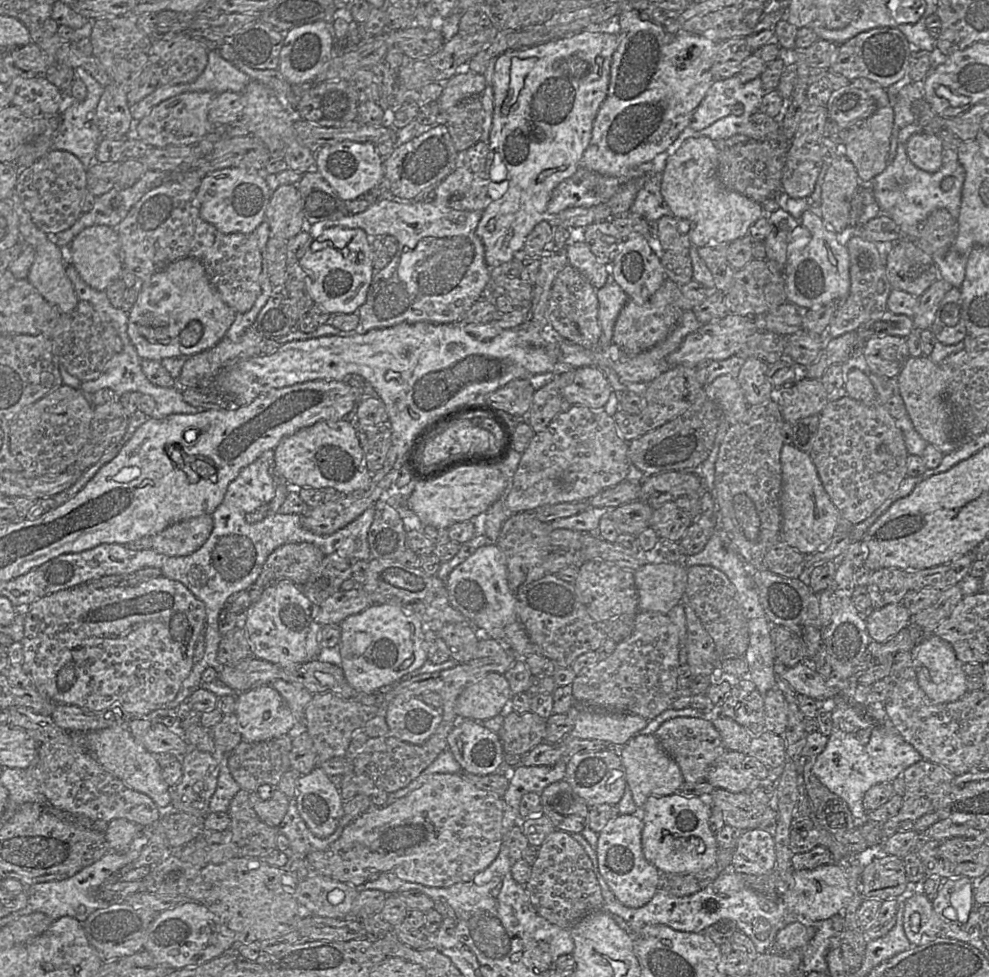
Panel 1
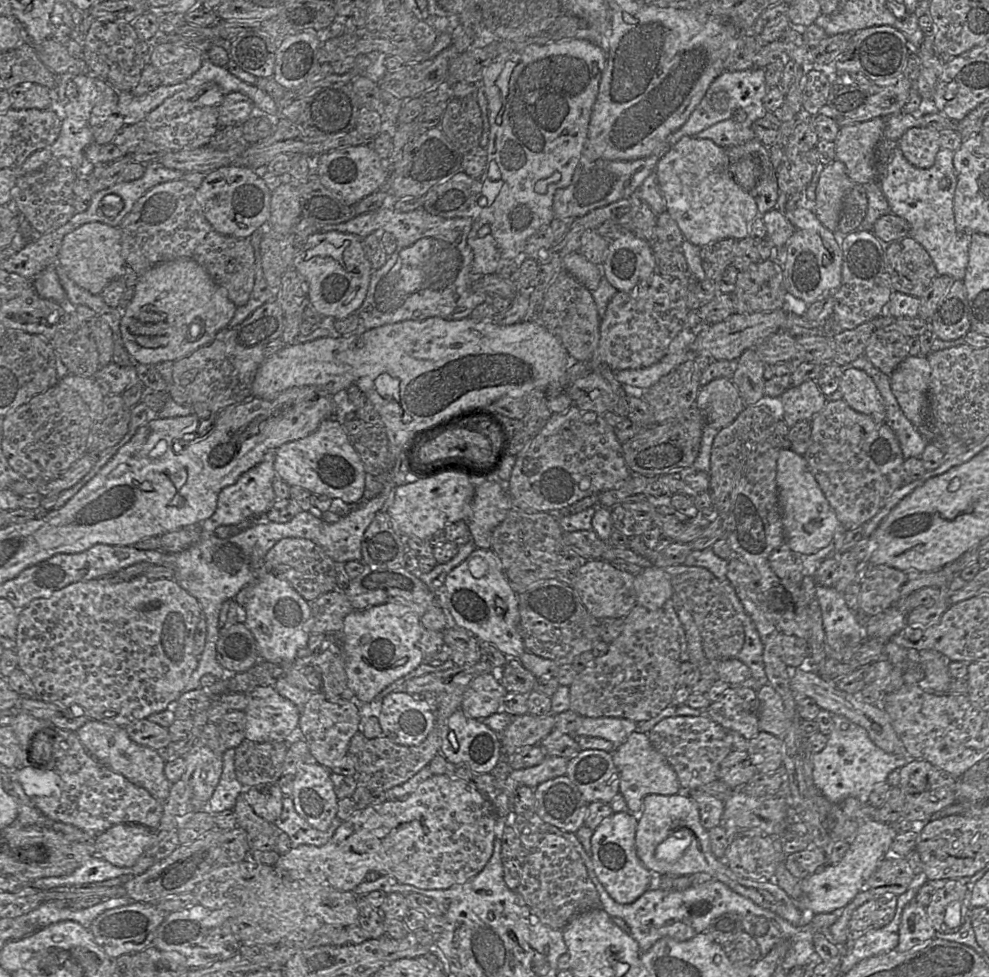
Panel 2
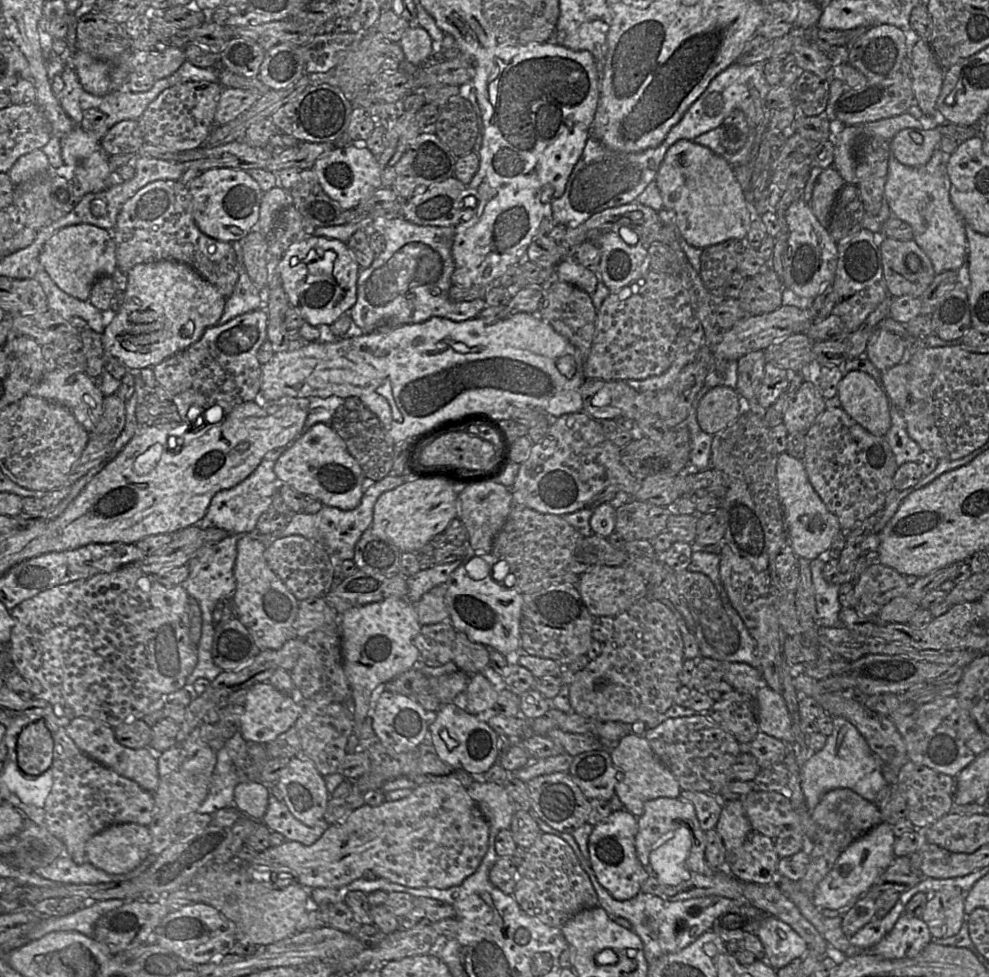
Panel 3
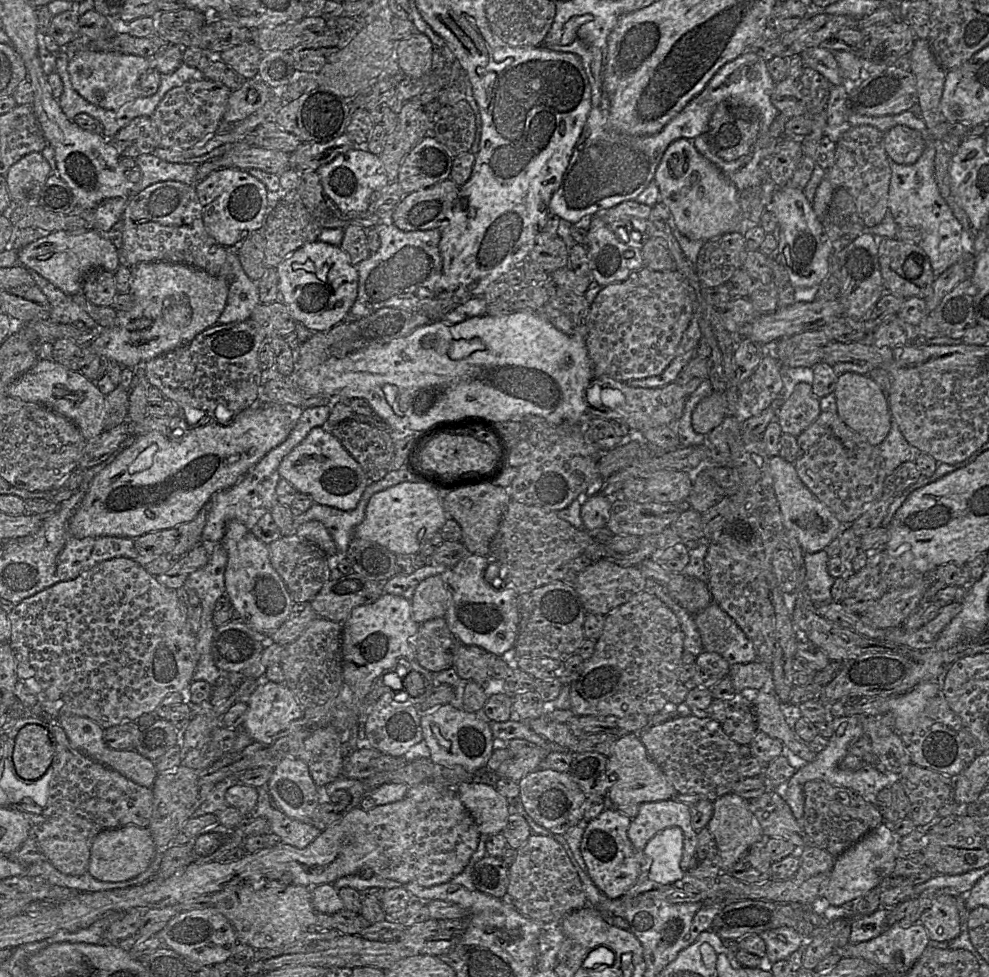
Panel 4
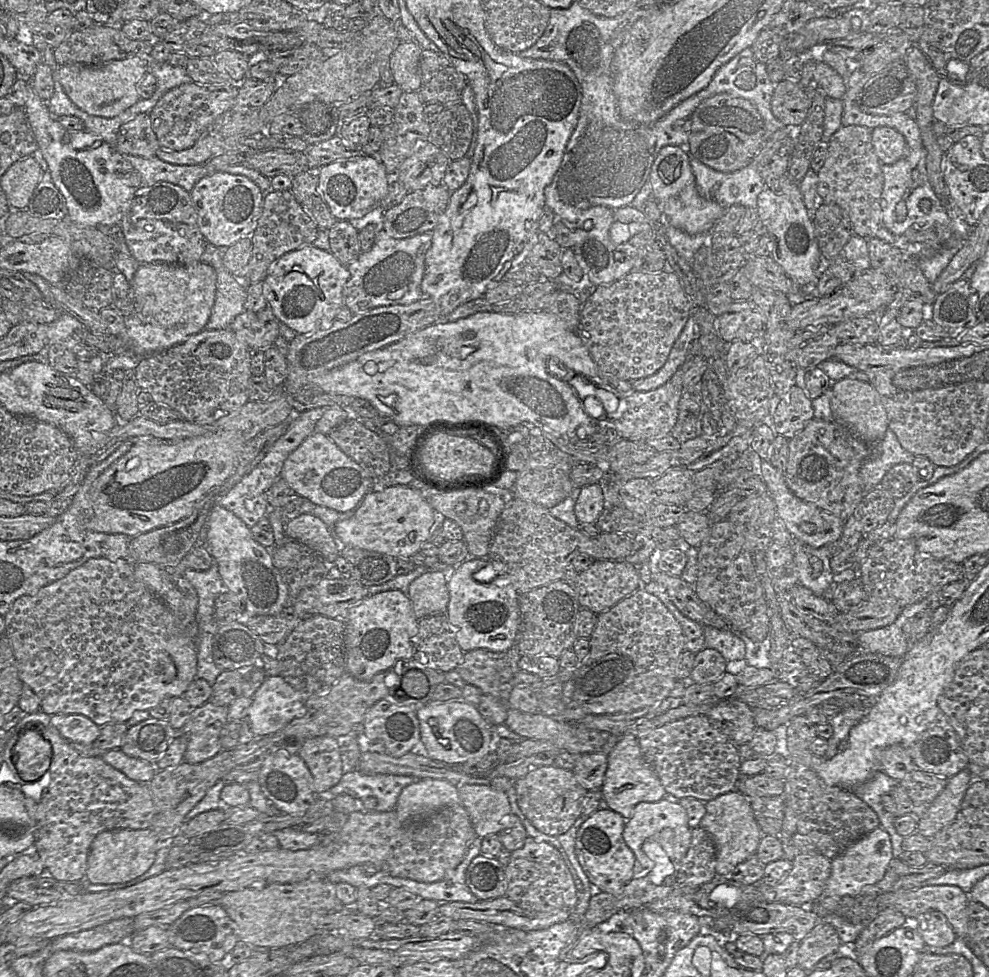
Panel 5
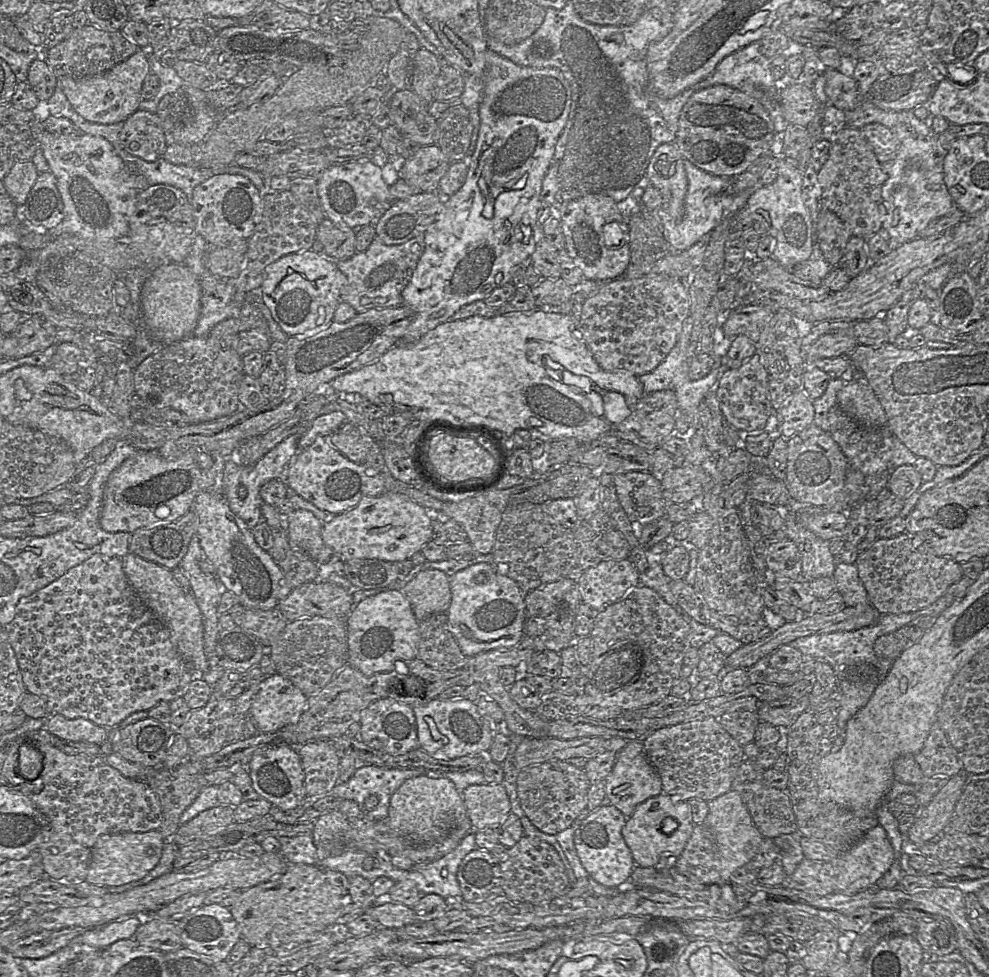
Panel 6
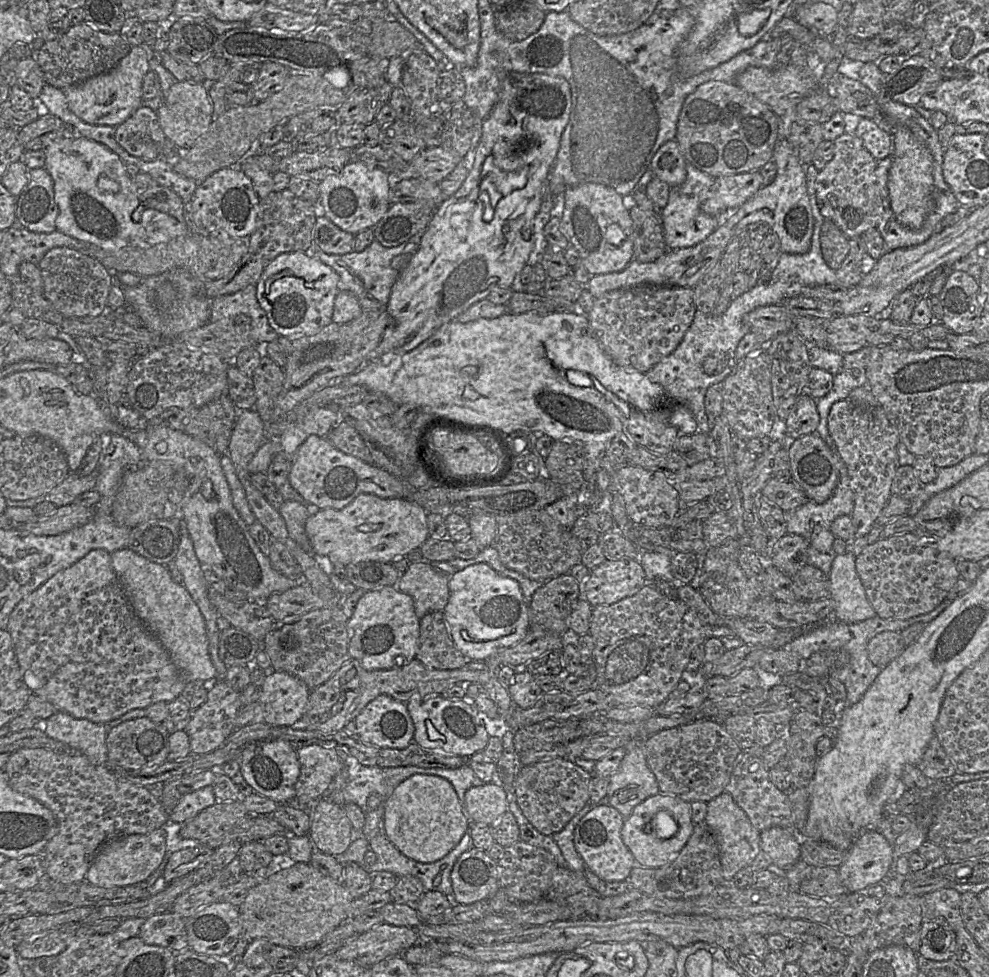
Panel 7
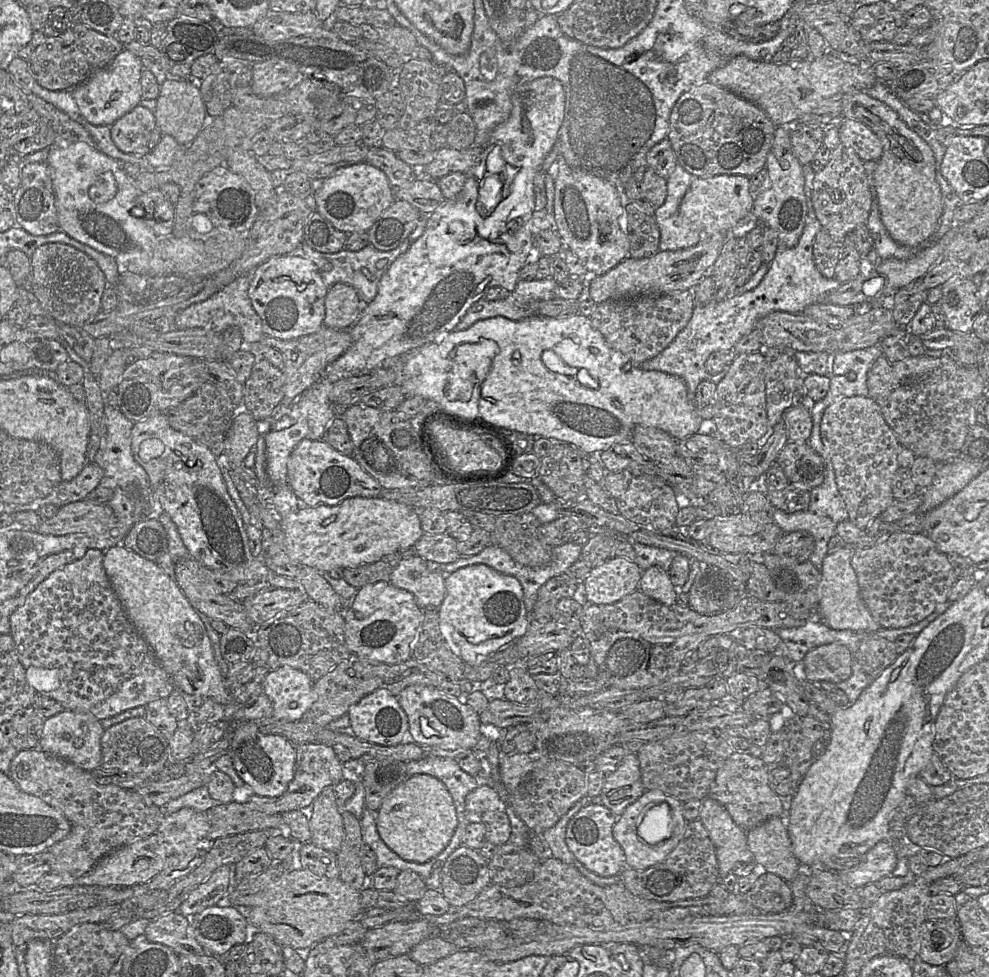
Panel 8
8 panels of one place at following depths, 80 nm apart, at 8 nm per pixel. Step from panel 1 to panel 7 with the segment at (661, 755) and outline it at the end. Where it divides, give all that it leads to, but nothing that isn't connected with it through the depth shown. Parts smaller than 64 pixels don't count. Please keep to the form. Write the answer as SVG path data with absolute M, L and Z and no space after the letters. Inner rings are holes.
M631 741L618 770L608 778L603 805L610 805L626 819L638 804L659 793L656 777L647 765L643 742Z

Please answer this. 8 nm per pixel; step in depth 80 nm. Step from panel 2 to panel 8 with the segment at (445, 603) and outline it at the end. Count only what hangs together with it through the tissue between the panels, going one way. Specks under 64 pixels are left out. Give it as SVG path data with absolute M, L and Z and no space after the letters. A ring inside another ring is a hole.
M475 564L446 574L445 589L445 597L437 609L440 632L450 650L466 665L480 664L502 646L526 634L530 614L525 608L522 586L515 577L498 572L485 564Z

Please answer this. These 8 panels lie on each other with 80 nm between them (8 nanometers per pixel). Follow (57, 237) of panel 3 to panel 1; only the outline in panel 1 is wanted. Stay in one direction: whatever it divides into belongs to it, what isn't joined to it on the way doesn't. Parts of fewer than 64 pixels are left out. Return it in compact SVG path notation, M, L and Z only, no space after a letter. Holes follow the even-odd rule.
M96 225L84 229L73 238L65 249L65 262L72 264L81 279L97 291L105 291L108 285L119 279L123 263L120 257L120 241L116 228Z

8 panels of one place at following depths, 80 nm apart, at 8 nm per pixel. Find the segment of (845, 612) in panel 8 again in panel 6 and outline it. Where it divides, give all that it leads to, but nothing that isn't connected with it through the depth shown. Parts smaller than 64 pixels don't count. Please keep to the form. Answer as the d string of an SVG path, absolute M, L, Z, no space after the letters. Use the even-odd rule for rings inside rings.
M837 563L832 578L835 581L837 592L843 597L846 607L870 604L868 593L860 580L855 563Z

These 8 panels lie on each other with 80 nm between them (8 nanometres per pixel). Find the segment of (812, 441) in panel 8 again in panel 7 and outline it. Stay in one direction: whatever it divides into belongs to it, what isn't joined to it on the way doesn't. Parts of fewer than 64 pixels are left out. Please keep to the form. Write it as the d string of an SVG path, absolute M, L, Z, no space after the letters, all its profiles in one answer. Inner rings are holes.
M838 461L839 478L833 495L824 503L818 504L807 501L794 510L784 512L787 525L787 534L802 536L808 543L807 564L822 570L826 575L831 571L836 553L833 550L833 541L836 538L831 532L832 522L840 516L850 515L854 508L854 494L850 486L850 478L846 465Z

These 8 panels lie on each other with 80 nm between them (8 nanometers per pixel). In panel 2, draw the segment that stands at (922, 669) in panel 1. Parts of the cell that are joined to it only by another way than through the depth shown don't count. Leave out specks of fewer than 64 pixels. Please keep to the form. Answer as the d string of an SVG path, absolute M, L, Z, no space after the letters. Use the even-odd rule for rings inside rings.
M920 650L919 662L924 670L924 678L917 684L928 693L947 693L952 681L948 658L935 650Z

